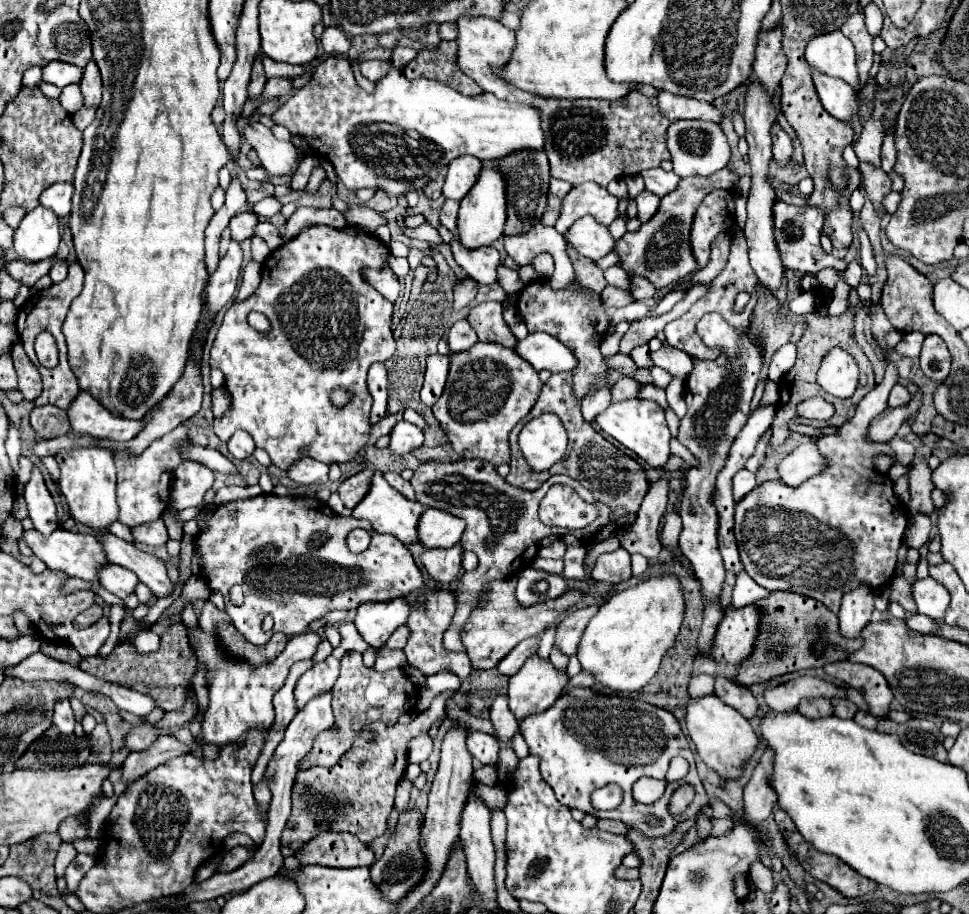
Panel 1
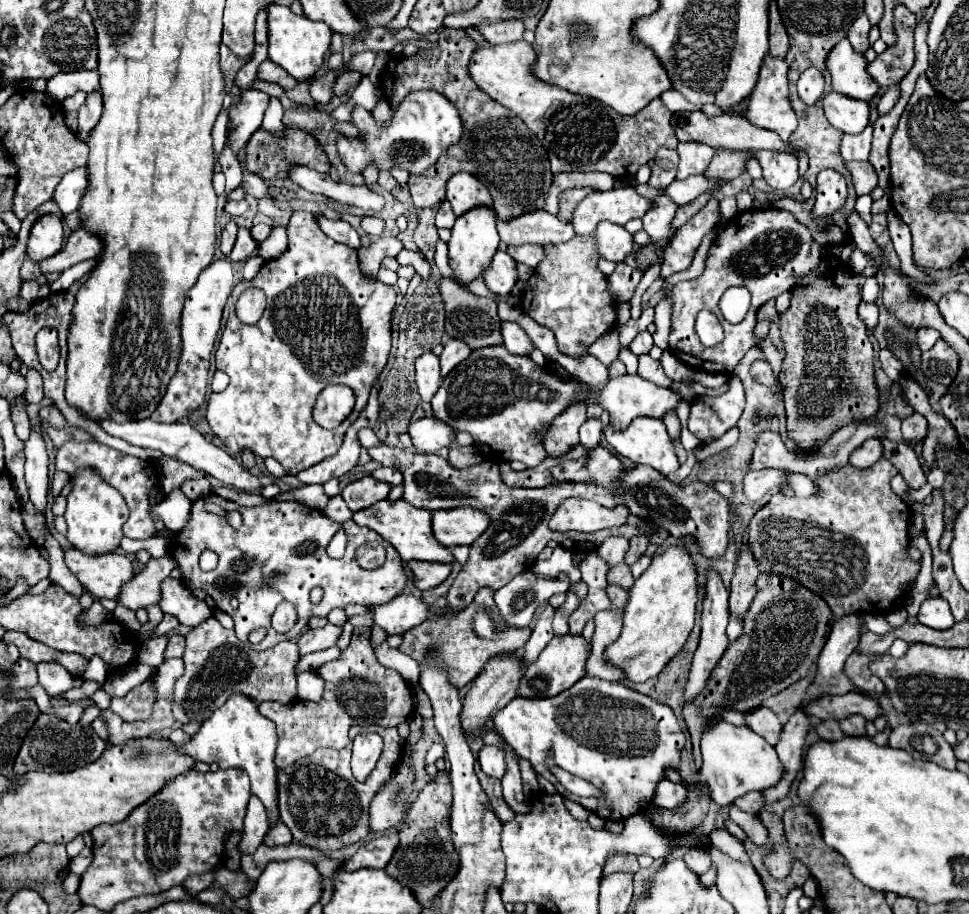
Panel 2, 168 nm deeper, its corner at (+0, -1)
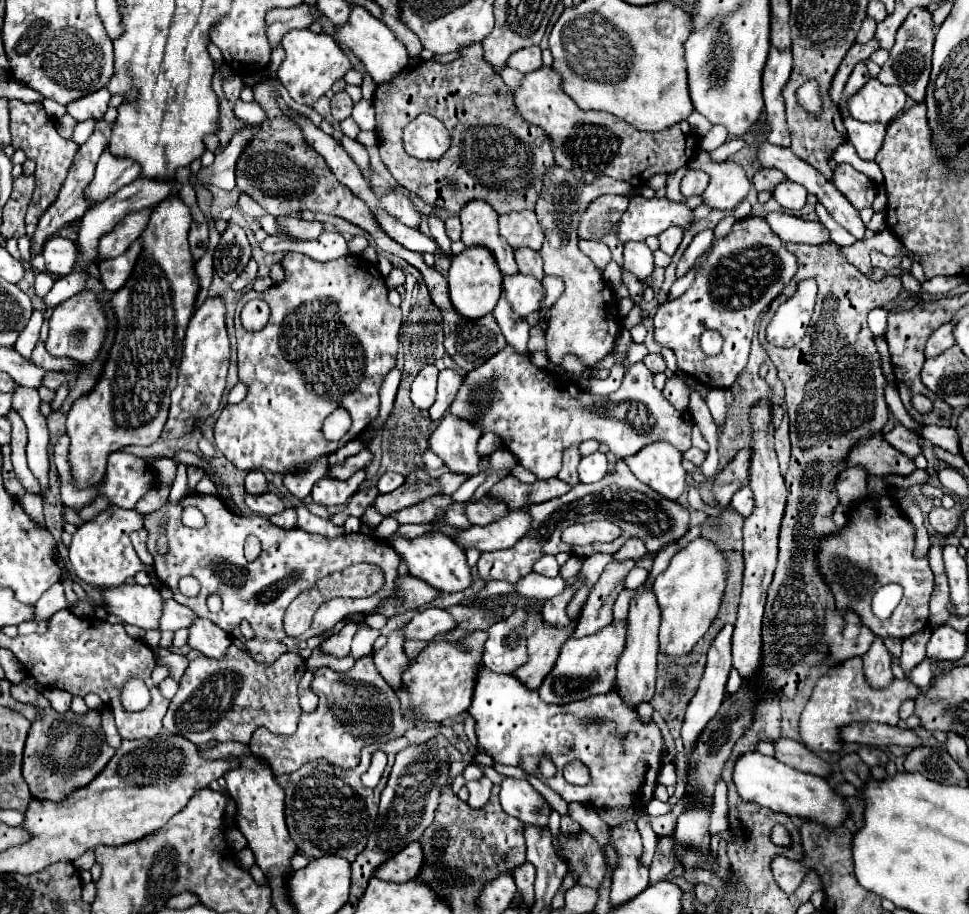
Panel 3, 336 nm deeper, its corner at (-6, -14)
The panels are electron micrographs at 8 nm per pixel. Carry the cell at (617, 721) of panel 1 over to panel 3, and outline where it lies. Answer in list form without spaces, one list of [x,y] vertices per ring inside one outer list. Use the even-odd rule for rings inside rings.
[[[480,666],[478,672],[480,674],[476,676],[474,698],[472,698],[472,704],[468,710],[470,716],[476,720],[478,752],[492,756],[494,762],[498,762],[498,764],[518,766],[538,778],[544,778],[538,770],[538,758],[542,754],[548,754],[554,760],[558,772],[554,778],[544,778],[544,780],[566,802],[582,802],[592,808],[614,808],[614,806],[644,808],[652,800],[658,770],[662,766],[660,758],[662,758],[662,752],[666,750],[666,746],[664,746],[658,726],[654,722],[642,724],[638,718],[638,712],[630,710],[616,692],[590,696],[590,698],[584,698],[584,700],[578,700],[578,702],[572,702],[566,706],[546,704],[540,700],[538,690],[528,690],[516,676],[494,674],[494,672],[486,670],[484,666]],[[608,738],[614,740],[612,744],[618,744],[616,750],[608,750]],[[572,760],[582,760],[590,768],[592,780],[586,786],[574,786],[562,778],[562,768]]]

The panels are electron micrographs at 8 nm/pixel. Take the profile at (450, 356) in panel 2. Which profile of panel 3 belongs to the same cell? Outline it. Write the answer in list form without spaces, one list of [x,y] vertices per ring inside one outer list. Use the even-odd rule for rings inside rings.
[[[442,370],[440,376],[438,376],[438,394],[436,394],[436,402],[434,406],[430,406],[428,414],[430,414],[430,420],[440,420],[444,416],[444,412],[450,408],[458,388],[462,384],[462,378],[458,372],[454,370]]]

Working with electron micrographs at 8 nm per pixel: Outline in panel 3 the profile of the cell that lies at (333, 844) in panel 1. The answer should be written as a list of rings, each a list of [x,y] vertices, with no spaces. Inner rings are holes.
[[[412,842],[400,854],[384,862],[376,870],[376,876],[380,880],[390,880],[390,882],[408,882],[418,878],[418,870],[422,870],[422,844]]]

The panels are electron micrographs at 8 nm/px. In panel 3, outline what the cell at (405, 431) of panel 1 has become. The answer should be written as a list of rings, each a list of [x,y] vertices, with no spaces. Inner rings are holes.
[[[446,414],[430,438],[430,450],[444,460],[450,472],[478,476],[480,456],[476,446],[480,436],[482,426],[456,418],[454,414]]]

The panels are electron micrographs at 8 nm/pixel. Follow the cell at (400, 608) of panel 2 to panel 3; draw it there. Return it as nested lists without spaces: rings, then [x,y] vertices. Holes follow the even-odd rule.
[[[428,608],[424,612],[418,612],[402,630],[406,632],[406,638],[414,640],[432,640],[438,634],[450,632],[456,628],[456,620],[440,608]]]

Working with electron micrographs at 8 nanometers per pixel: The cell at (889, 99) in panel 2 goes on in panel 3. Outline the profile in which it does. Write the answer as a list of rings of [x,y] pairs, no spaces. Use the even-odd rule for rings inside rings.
[[[922,8],[910,10],[910,14],[902,22],[902,26],[898,28],[896,44],[890,50],[890,58],[886,60],[886,64],[882,66],[882,70],[880,70],[880,74],[876,78],[882,84],[896,84],[896,86],[900,86],[902,90],[906,90],[906,94],[914,102],[922,102],[926,86],[928,86],[928,78],[930,78],[932,46],[934,46],[934,20],[932,20],[932,12],[930,10],[922,10]]]

